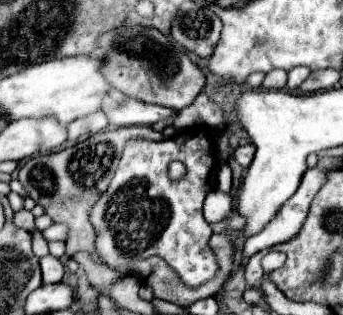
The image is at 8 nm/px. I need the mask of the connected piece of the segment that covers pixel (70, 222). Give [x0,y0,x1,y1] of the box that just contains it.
[18,126,162,262]

